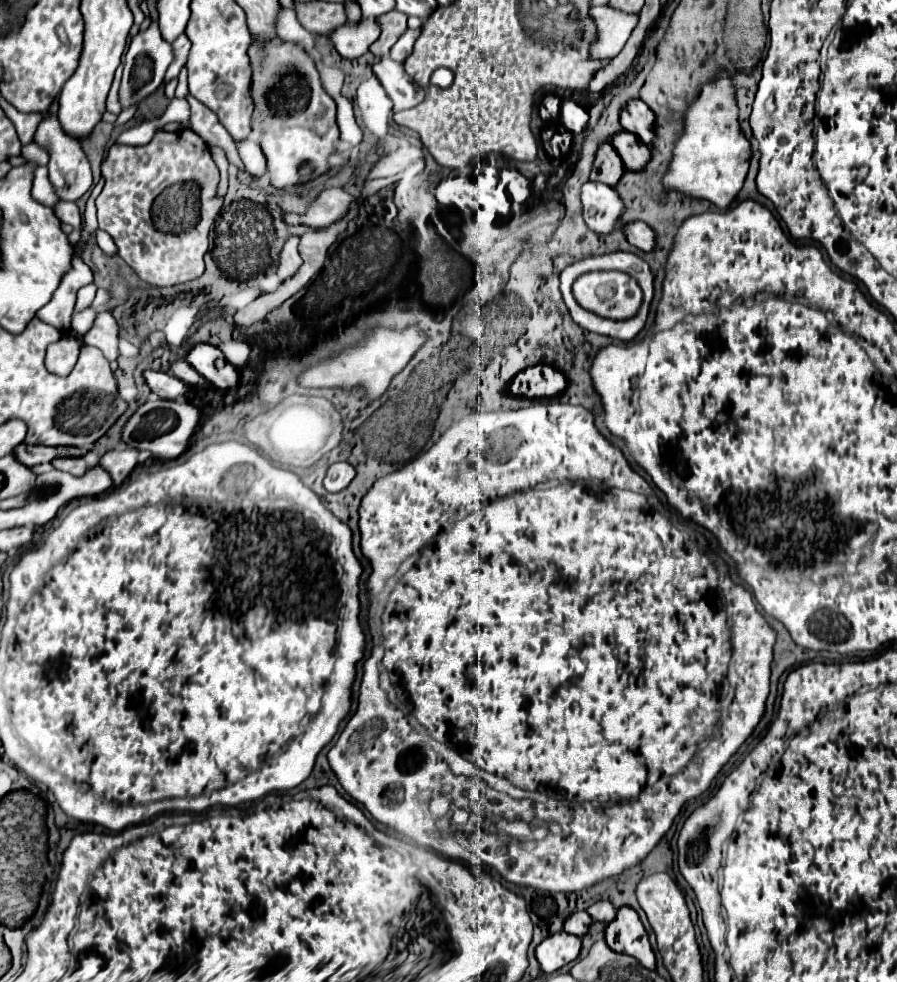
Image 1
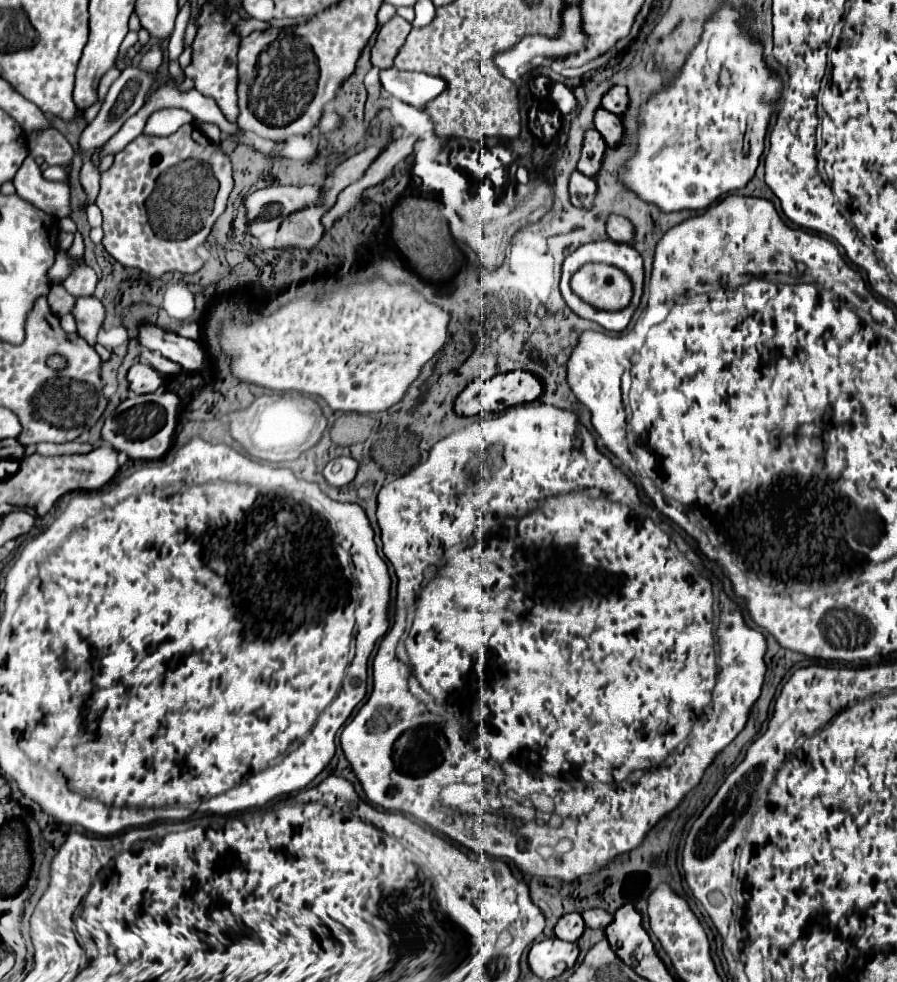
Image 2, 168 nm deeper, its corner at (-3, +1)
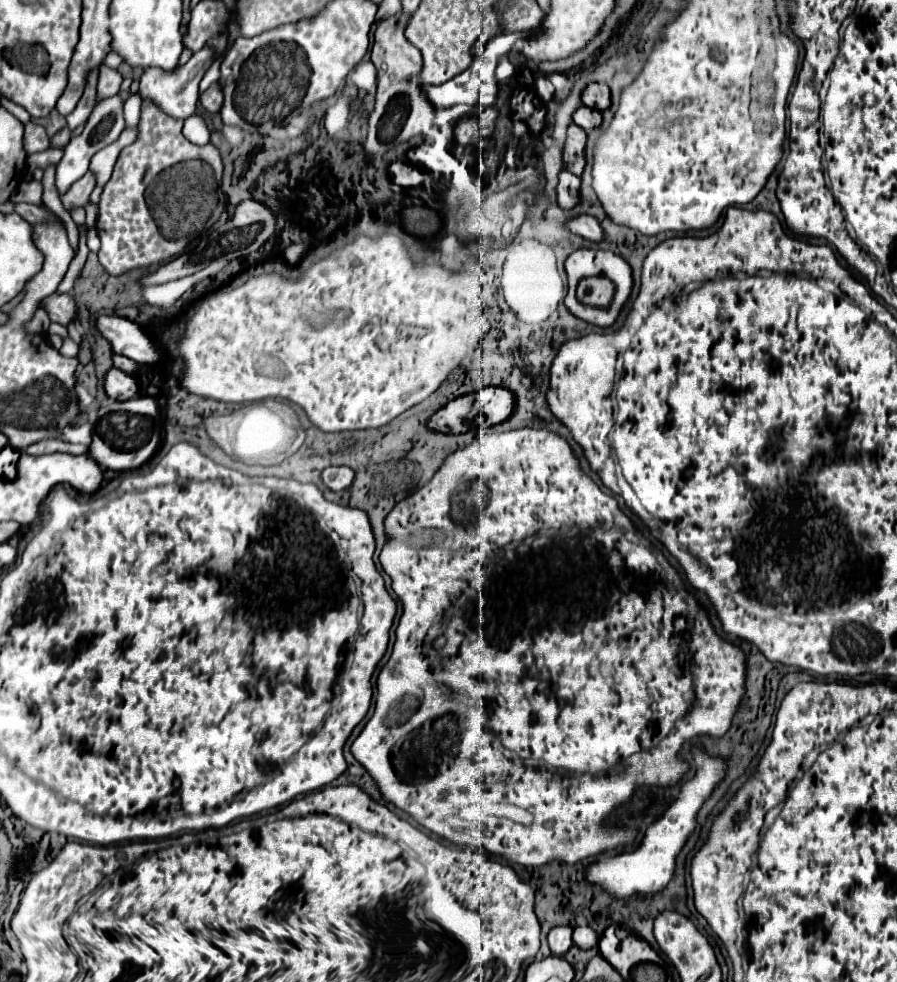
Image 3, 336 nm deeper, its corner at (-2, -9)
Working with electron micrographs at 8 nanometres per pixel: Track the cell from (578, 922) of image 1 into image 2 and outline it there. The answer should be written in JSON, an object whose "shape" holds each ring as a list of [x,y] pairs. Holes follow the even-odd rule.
{"shape":[[[567,913],[565,917],[561,917],[555,925],[555,937],[557,939],[563,939],[563,941],[577,941],[581,935],[583,935],[583,929],[585,929],[585,923],[583,923],[583,917],[579,913]]]}

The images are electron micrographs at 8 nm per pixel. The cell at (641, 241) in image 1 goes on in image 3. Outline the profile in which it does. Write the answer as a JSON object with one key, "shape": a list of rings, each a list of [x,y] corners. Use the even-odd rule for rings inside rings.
{"shape":[[[578,215],[568,223],[568,229],[574,231],[576,235],[590,239],[590,241],[602,241],[606,237],[602,225],[598,223],[598,219],[590,217],[590,215]]]}

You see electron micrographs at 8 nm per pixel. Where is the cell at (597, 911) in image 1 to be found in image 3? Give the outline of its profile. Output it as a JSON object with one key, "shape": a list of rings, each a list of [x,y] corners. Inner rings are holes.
{"shape":[[[582,925],[574,929],[574,945],[578,945],[580,949],[590,949],[596,943],[598,943],[598,933],[592,927]]]}

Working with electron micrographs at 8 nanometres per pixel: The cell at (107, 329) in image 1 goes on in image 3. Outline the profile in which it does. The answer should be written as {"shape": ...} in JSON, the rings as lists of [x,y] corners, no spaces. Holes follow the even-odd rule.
{"shape":[[[50,295],[42,301],[42,305],[46,305],[48,315],[52,321],[68,327],[72,321],[78,319],[78,303],[74,301],[74,297],[70,295]]]}

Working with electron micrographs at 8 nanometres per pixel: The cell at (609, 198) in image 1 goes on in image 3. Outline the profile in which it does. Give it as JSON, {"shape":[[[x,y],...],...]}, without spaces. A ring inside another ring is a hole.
{"shape":[[[562,171],[556,191],[558,191],[558,205],[564,211],[574,209],[580,203],[580,177],[572,175],[570,171]]]}

